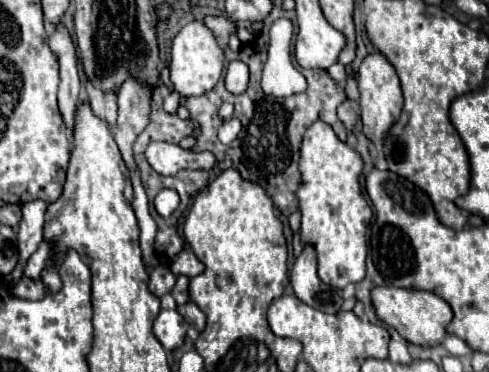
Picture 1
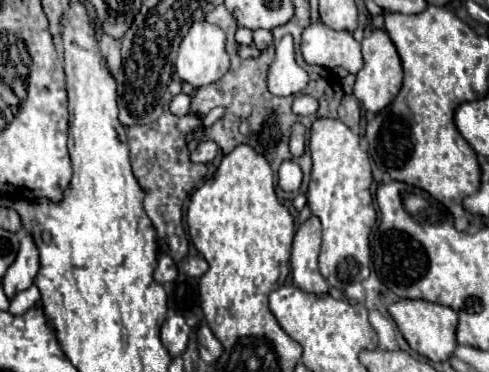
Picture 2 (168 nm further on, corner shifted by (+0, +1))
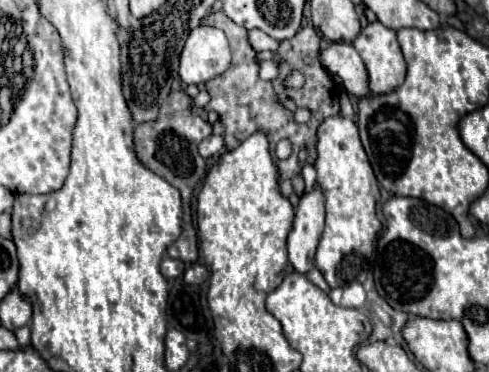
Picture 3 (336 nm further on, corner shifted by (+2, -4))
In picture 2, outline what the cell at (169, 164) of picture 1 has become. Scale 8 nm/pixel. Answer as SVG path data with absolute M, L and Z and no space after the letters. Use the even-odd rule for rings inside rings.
M201 142L193 152L191 152L191 162L201 162L201 164L207 164L215 158L217 154L217 144L215 142Z

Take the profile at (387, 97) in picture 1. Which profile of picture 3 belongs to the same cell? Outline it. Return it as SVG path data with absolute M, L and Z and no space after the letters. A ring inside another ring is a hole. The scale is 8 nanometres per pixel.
M379 21L369 23L353 41L353 47L367 67L373 95L389 93L405 81L407 65L393 29L387 29Z

